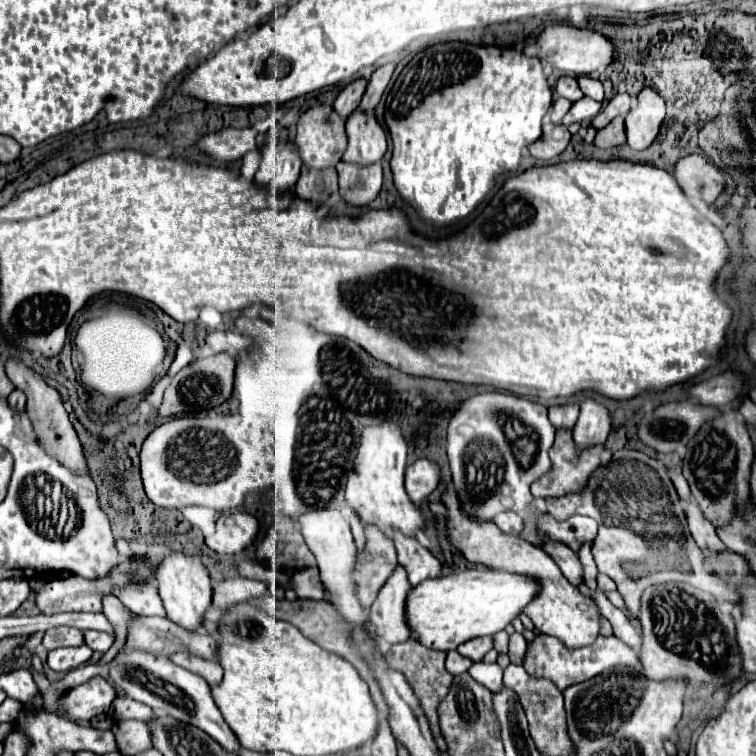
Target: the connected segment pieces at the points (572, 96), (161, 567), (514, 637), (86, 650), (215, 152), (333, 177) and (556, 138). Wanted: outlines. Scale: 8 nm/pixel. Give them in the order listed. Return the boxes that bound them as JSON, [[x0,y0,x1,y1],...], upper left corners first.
[[556,75,584,103],[154,551,212,631],[508,633,526,663],[48,645,92,671],[198,127,258,163],[296,165,338,207],[528,123,570,161]]

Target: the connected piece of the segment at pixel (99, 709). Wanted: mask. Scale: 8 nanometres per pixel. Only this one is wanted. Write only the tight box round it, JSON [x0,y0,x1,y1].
[54,675,116,721]

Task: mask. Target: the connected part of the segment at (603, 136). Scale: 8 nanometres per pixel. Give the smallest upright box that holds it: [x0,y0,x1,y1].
[594,117,626,149]

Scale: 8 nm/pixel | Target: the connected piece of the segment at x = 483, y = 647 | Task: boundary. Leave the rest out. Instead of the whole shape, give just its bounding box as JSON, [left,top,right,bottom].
[458,637,492,661]

